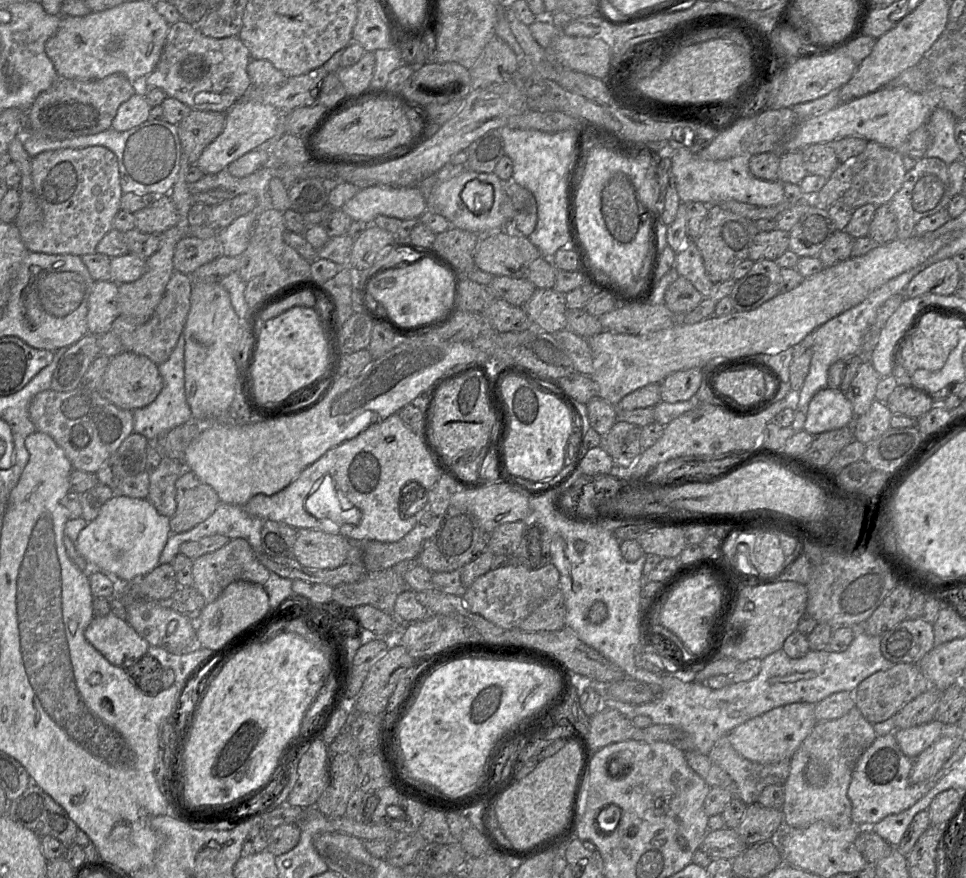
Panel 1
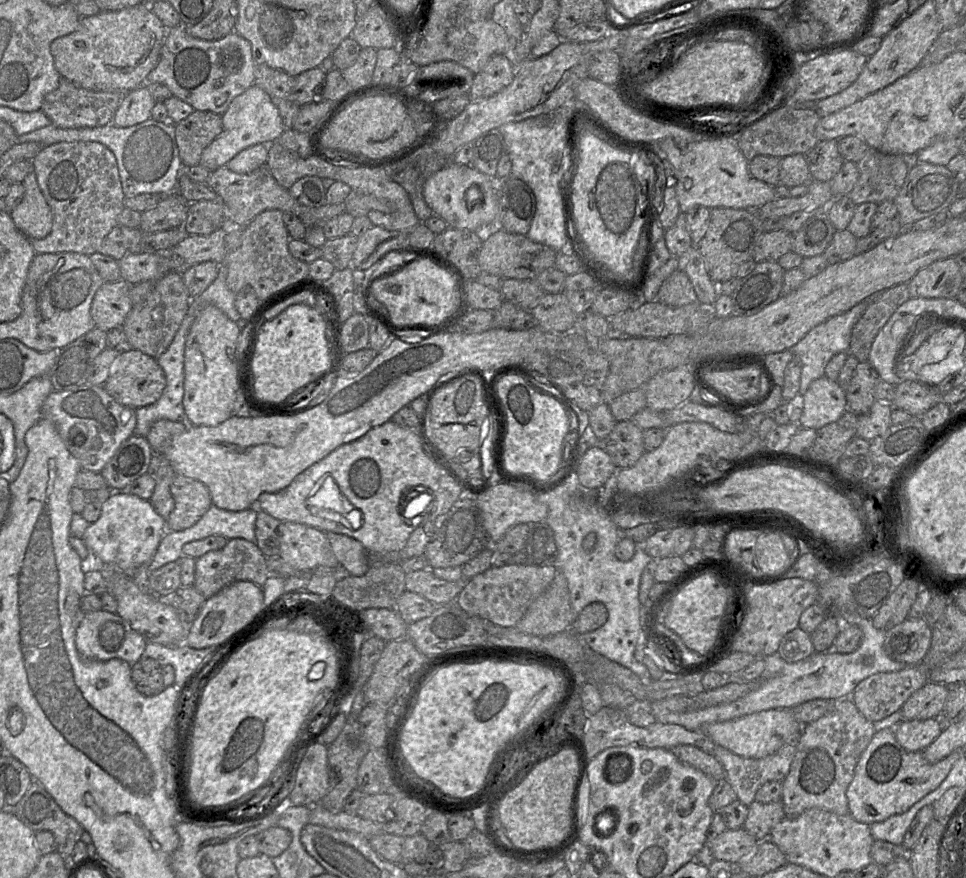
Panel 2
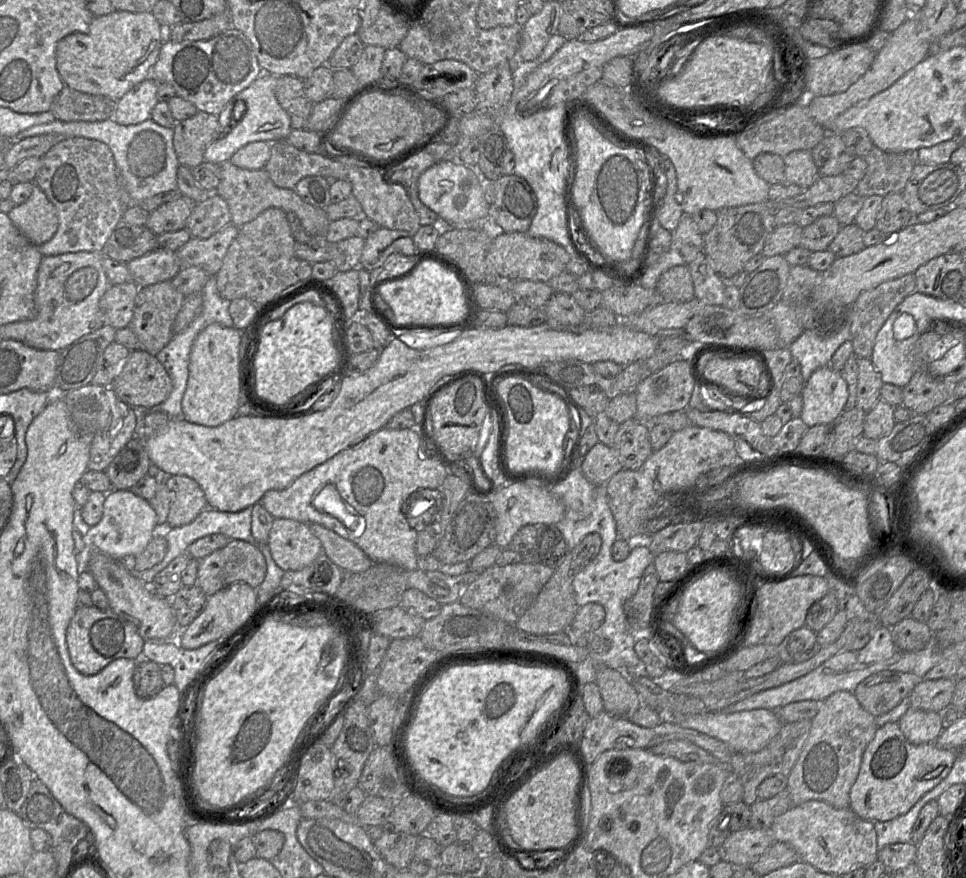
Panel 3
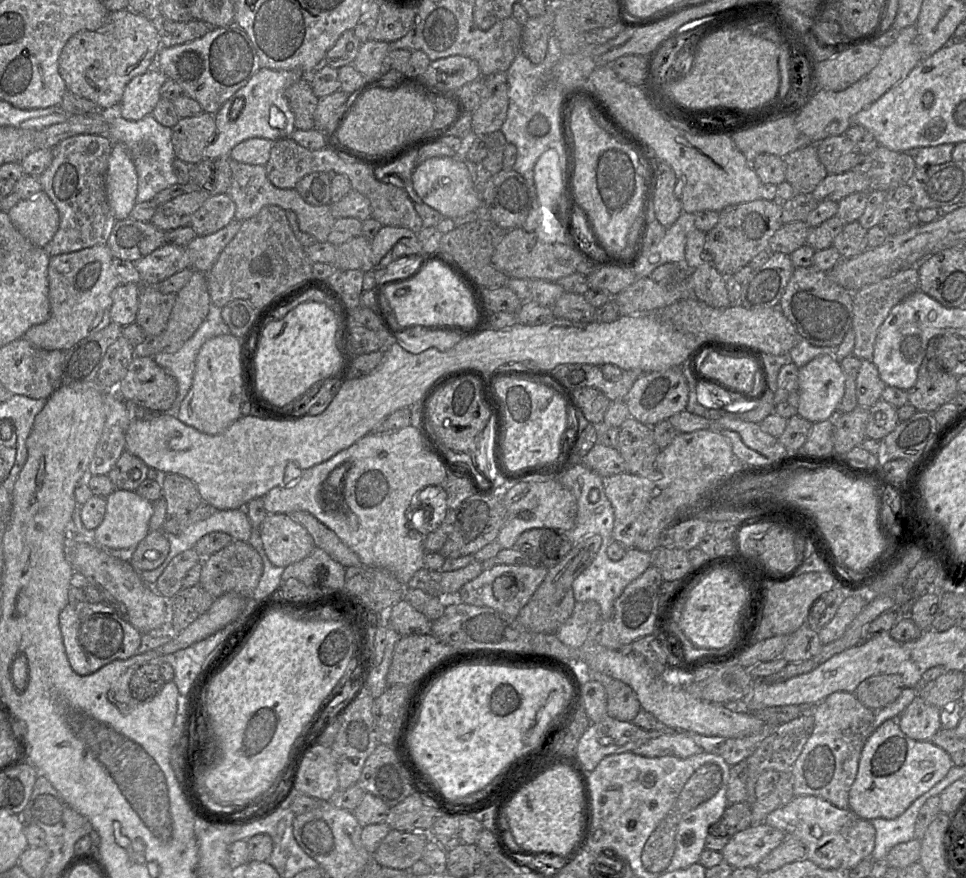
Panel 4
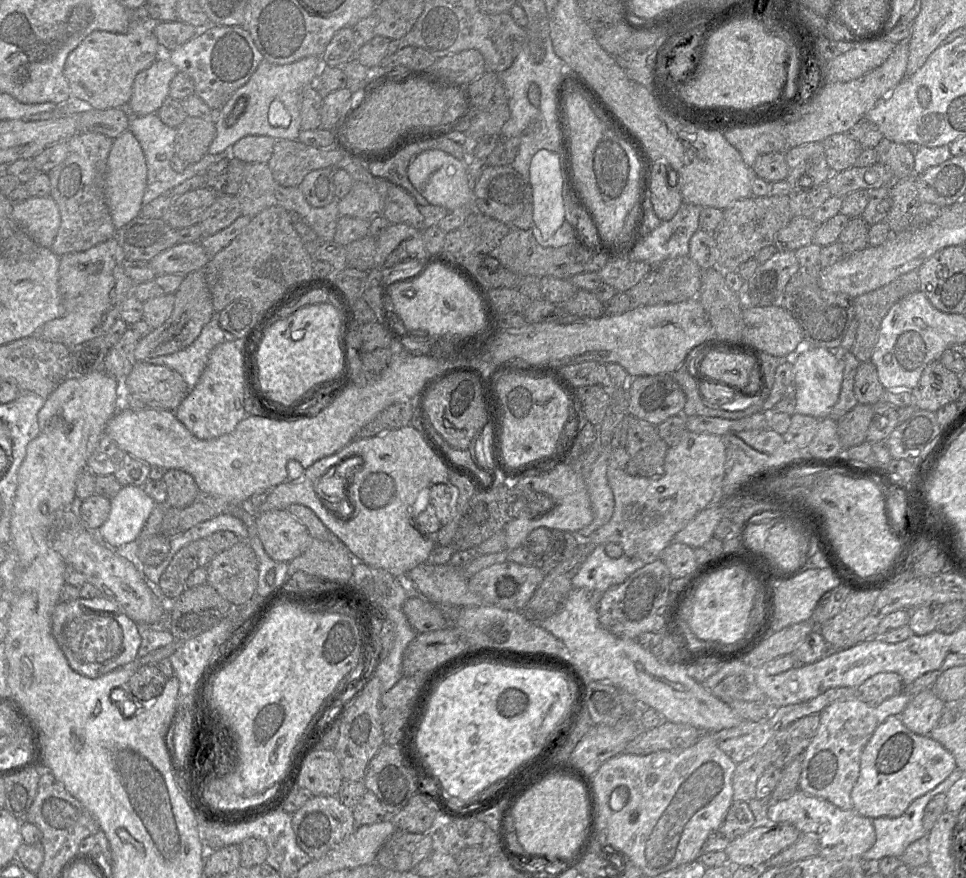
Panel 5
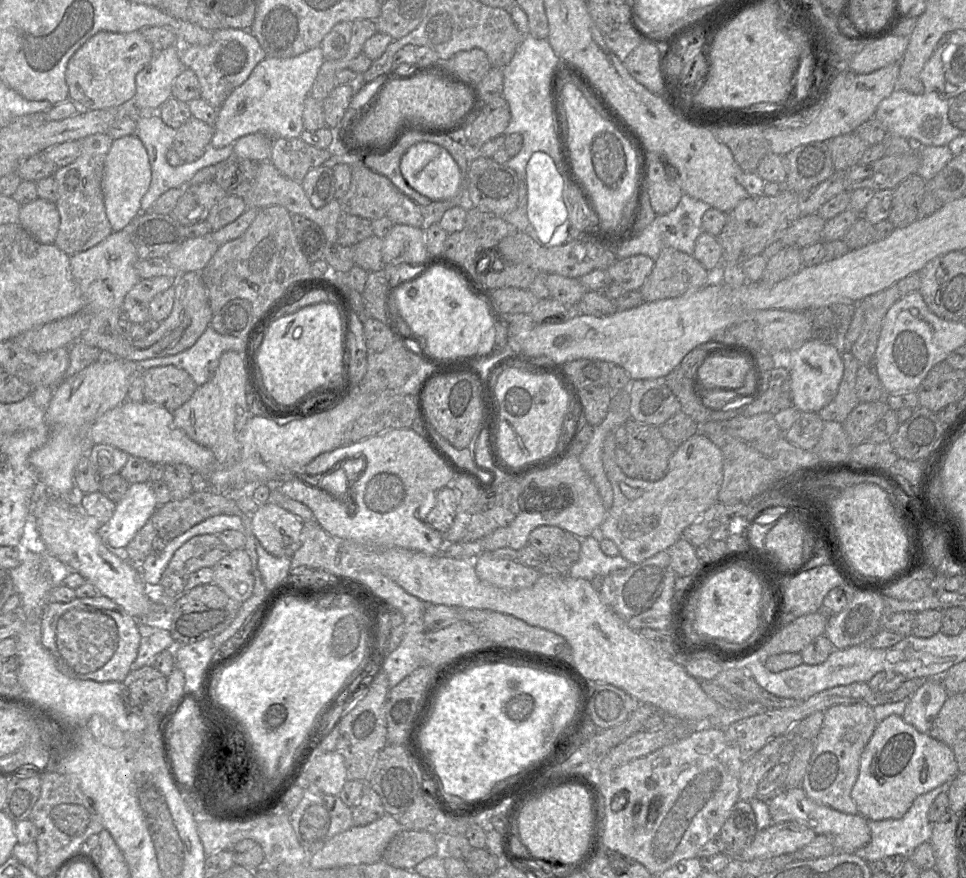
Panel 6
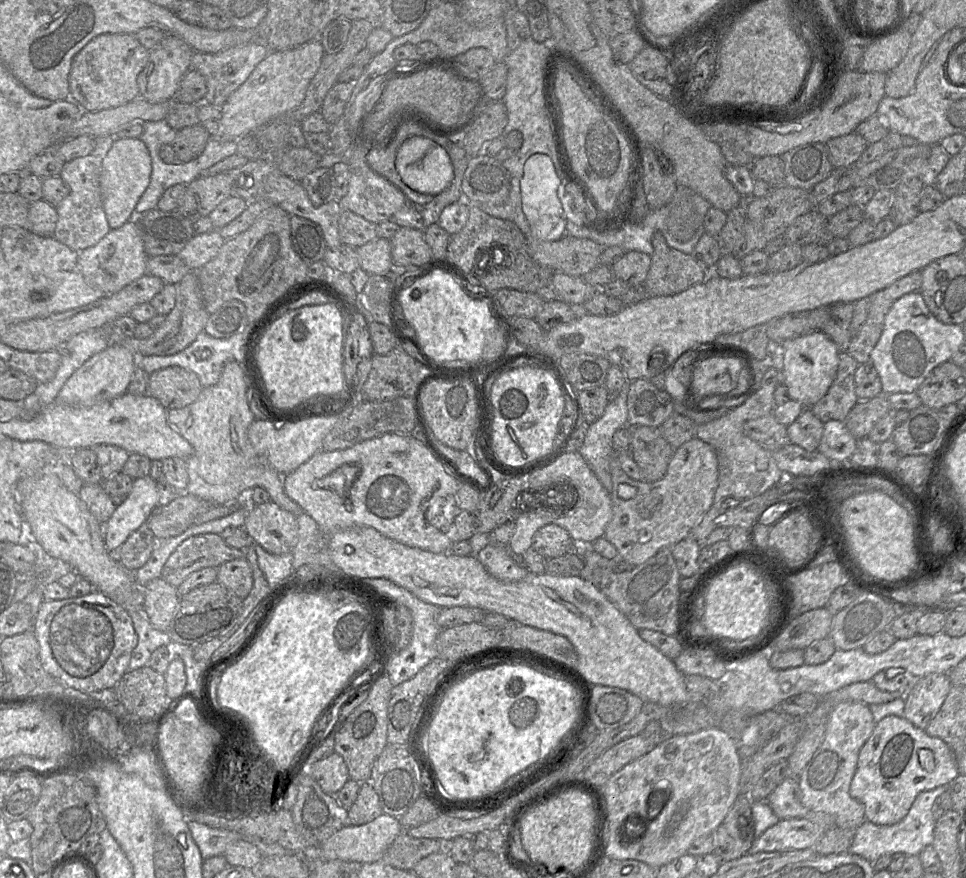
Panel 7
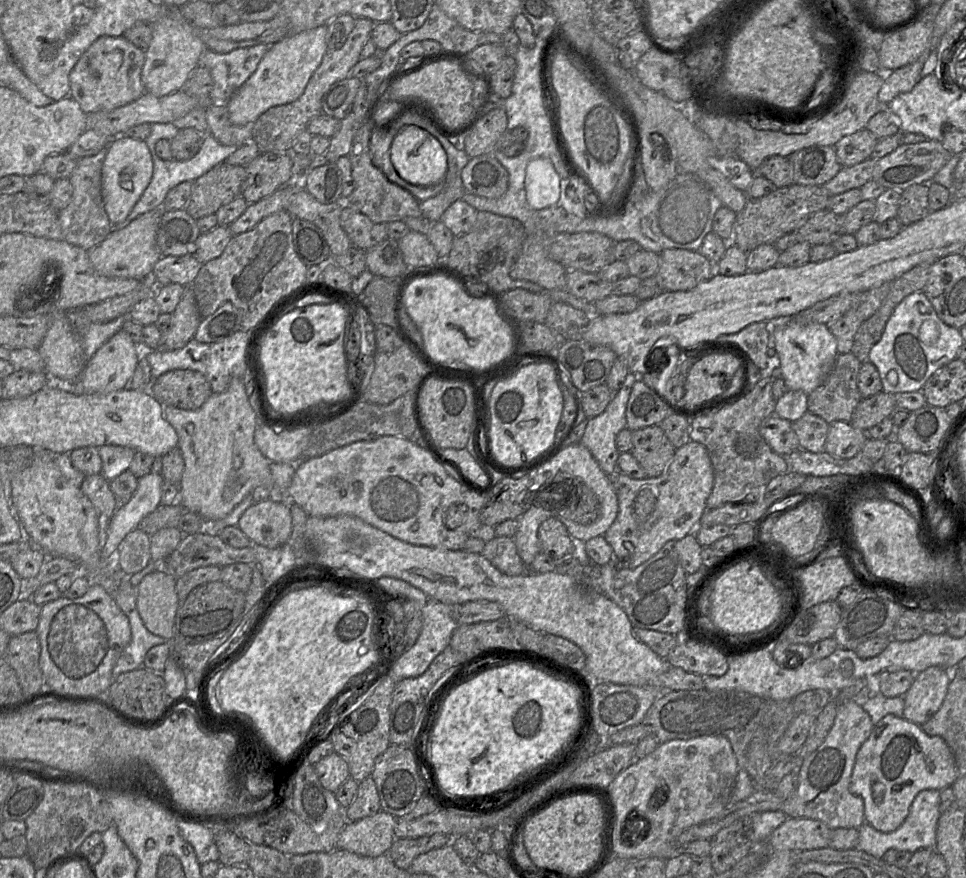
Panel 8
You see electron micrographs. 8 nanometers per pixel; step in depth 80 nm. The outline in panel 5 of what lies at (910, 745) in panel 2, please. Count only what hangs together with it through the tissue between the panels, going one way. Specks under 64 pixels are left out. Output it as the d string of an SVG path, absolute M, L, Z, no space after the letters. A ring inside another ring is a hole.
M929 688L912 698L900 718L912 732L918 735L929 735L939 723L945 706L945 702Z

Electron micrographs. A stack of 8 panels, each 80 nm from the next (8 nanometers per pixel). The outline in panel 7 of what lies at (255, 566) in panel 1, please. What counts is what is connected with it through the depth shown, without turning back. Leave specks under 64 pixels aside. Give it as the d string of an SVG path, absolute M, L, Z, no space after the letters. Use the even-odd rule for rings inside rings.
M246 557L220 565L217 568L216 581L239 598L245 599L253 587L252 569Z

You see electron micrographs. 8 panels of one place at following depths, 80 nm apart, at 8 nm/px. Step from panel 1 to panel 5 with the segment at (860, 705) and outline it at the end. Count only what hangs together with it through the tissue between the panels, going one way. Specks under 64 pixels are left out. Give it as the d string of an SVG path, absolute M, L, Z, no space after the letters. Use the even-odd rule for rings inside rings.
M894 672L875 674L864 681L858 689L858 697L871 706L878 706L886 699L902 692L902 677Z

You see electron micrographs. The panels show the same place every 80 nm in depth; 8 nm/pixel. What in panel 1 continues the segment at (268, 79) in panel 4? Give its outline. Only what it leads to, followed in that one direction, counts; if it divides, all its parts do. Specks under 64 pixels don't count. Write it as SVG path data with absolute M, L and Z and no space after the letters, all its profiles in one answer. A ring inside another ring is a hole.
M241 99L225 114L226 123L223 132L204 149L195 163L205 175L227 169L233 161L274 137L281 113L275 107L257 100Z

